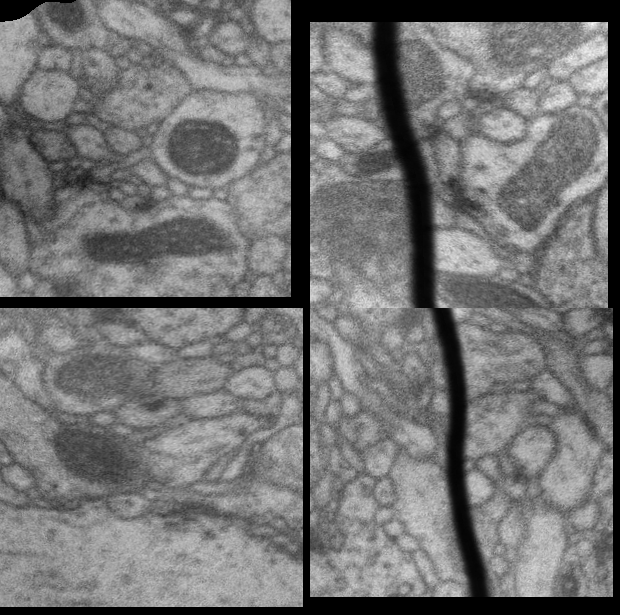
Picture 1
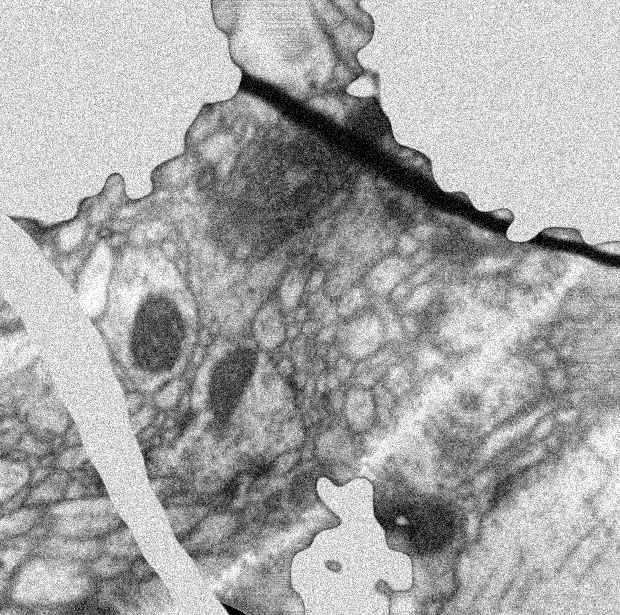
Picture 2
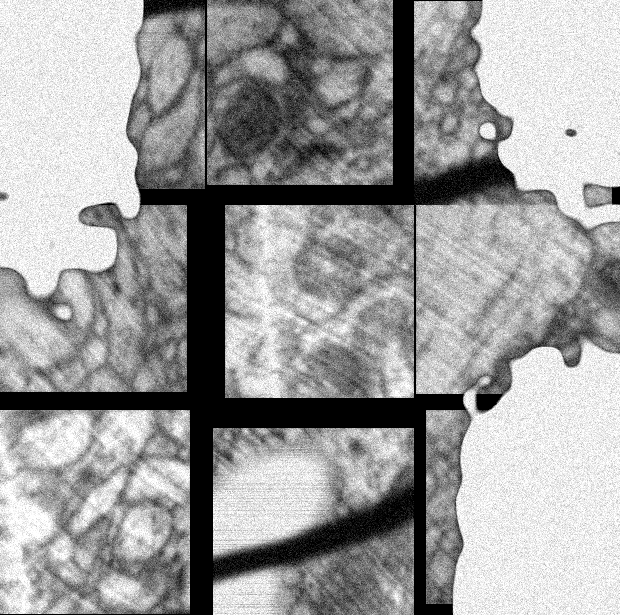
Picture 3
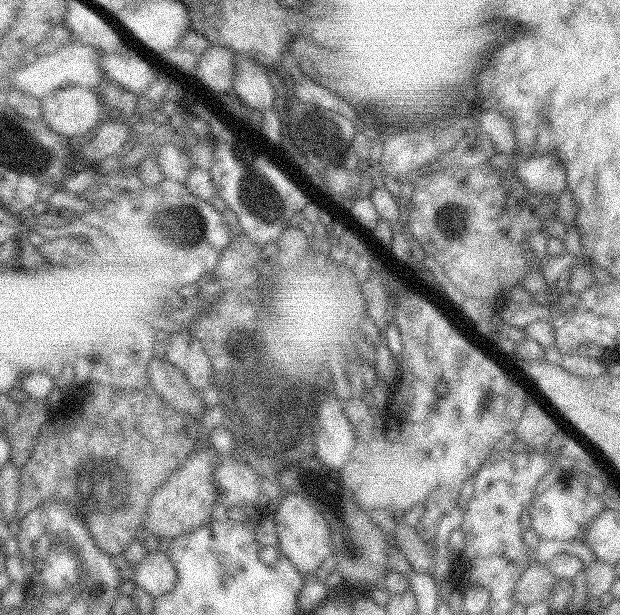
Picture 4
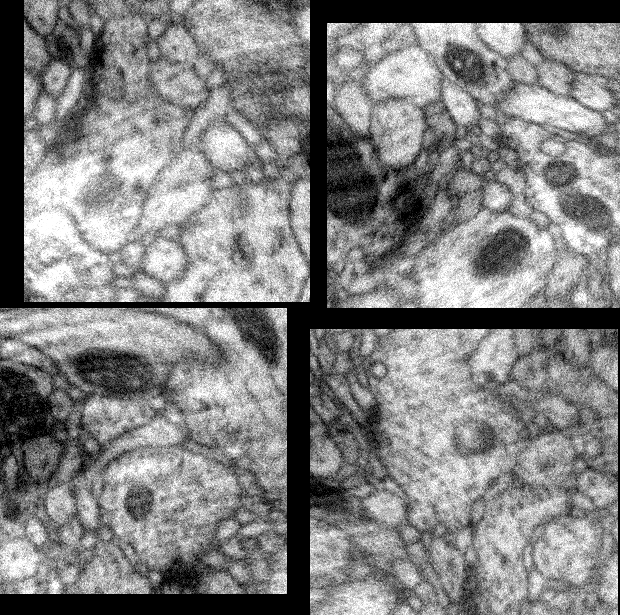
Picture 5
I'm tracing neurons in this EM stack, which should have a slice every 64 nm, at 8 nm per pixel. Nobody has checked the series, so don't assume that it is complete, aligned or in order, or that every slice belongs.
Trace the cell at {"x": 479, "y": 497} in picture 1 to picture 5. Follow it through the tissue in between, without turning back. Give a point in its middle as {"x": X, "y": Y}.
{"x": 602, "y": 487}

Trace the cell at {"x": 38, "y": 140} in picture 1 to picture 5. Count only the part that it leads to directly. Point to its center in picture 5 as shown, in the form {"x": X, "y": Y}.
{"x": 437, "y": 118}

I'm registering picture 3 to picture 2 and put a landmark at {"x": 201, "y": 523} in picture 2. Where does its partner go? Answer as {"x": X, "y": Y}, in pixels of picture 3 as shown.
{"x": 371, "y": 84}

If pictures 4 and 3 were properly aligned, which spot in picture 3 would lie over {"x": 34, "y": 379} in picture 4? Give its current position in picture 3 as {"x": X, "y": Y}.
{"x": 159, "y": 173}

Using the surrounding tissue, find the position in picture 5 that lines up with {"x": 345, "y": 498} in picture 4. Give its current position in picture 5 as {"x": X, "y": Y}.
{"x": 354, "y": 507}

